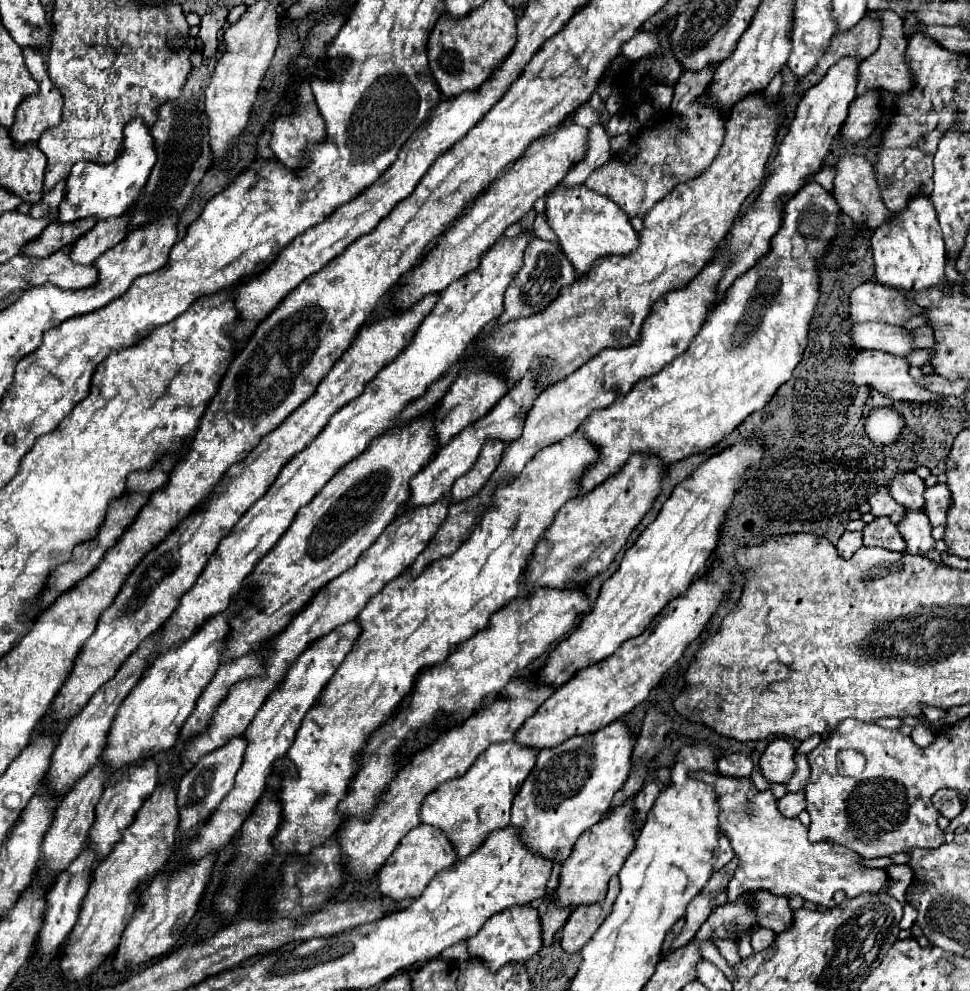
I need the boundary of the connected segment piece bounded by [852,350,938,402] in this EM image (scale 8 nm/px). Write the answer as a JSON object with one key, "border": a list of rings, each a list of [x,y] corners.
{"border":[[[858,352],[852,362],[852,382],[856,386],[868,386],[890,400],[908,402],[932,402],[938,394],[926,392],[916,386],[914,378],[908,374],[906,358],[892,356],[888,352]]]}

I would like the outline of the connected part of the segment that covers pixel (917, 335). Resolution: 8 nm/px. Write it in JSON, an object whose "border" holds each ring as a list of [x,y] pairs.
{"border":[[[928,326],[916,328],[914,330],[914,348],[930,348],[930,344],[934,344],[932,328],[928,328]]]}

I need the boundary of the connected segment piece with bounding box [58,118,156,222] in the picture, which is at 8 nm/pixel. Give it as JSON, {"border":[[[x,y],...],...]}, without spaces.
{"border":[[[140,118],[130,120],[124,126],[122,152],[120,156],[116,156],[114,162],[110,164],[76,162],[72,166],[70,176],[66,180],[66,194],[64,194],[64,200],[60,202],[58,220],[76,222],[88,216],[96,216],[98,220],[122,216],[130,208],[130,204],[136,200],[144,184],[148,182],[148,172],[152,172],[154,162],[156,162],[156,150],[154,150],[150,128]]]}

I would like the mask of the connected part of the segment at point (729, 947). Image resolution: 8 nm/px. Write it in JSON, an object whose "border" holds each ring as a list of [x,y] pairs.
{"border":[[[715,939],[714,944],[730,966],[742,962],[743,959],[740,958],[737,945],[734,941]]]}

